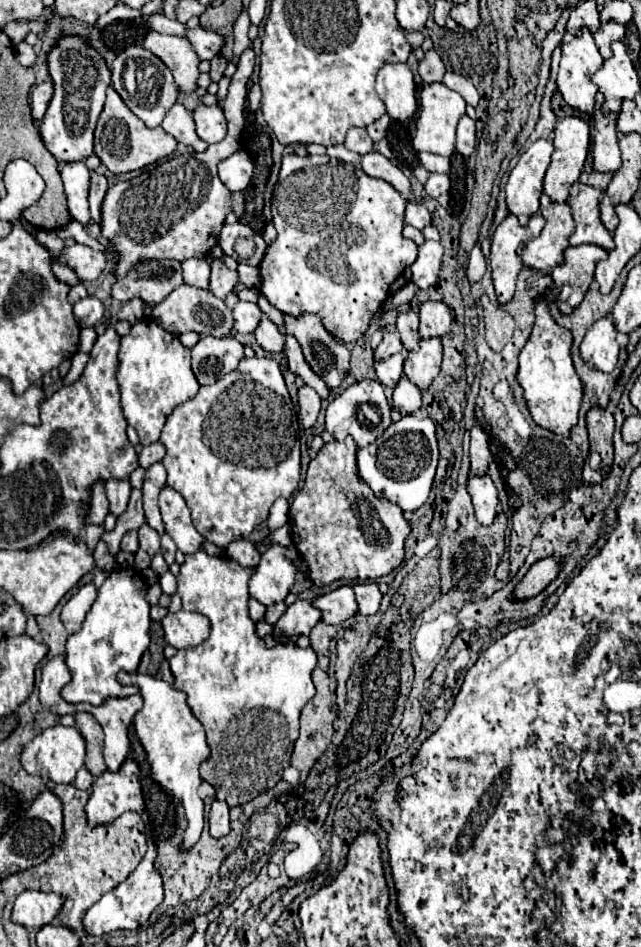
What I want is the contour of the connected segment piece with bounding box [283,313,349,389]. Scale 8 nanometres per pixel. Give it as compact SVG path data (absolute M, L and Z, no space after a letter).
M285 313L283 321L285 321L285 333L293 335L299 341L305 361L309 363L313 373L317 377L321 377L329 389L337 389L349 371L349 349L345 345L339 345L335 341L335 337L331 333L327 333L327 329L319 321L319 317L315 317L313 313L303 313L299 317Z

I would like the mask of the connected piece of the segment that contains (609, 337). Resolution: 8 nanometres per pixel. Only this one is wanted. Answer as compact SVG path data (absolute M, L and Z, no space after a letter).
M603 317L593 323L581 343L581 357L599 371L613 371L619 361L617 329L611 317Z

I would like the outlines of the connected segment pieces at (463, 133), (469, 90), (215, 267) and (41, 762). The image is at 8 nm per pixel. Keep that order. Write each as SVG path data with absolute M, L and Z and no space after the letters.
M463 115L457 125L457 153L461 153L463 157L471 157L475 153L475 145L477 145L475 121Z
M447 71L445 77L443 77L443 83L445 83L449 89L457 91L457 93L467 101L467 105L473 105L473 107L479 105L479 99L481 99L481 97L479 97L477 89L473 87L471 79L467 79L467 77L463 77L463 75L457 75L457 73L453 73L453 71Z
M215 249L211 255L213 255L213 265L211 265L211 285L209 285L209 291L215 297L225 299L235 289L235 285L239 283L239 275L237 275L237 271L231 271L231 269L227 269L221 263L221 255L223 253L219 249Z
M55 725L37 733L21 751L21 765L31 775L47 775L53 783L73 783L75 773L85 763L85 739L77 727Z

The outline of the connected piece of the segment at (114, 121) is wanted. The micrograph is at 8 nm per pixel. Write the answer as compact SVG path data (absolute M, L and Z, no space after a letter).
M113 85L107 89L107 103L103 107L103 113L99 115L97 129L95 129L95 153L101 159L101 163L115 175L137 171L149 163L155 163L161 157L167 157L175 151L175 139L165 133L161 127L149 129L145 123L131 113L131 109L123 103L119 93L115 93Z

